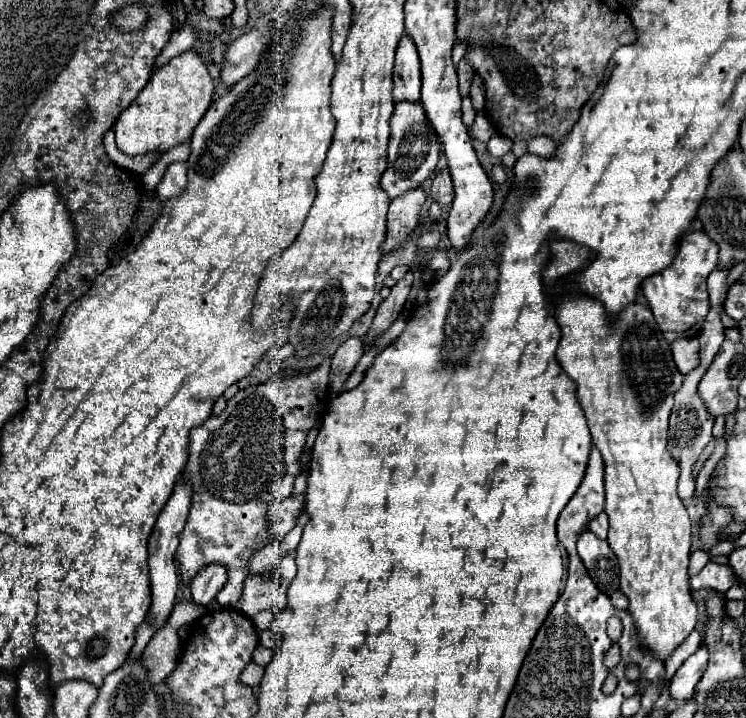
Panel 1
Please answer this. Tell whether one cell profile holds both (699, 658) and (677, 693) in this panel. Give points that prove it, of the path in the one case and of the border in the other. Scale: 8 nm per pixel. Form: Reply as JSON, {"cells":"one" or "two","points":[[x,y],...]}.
{"cells":"one","points":[[690,676]]}

